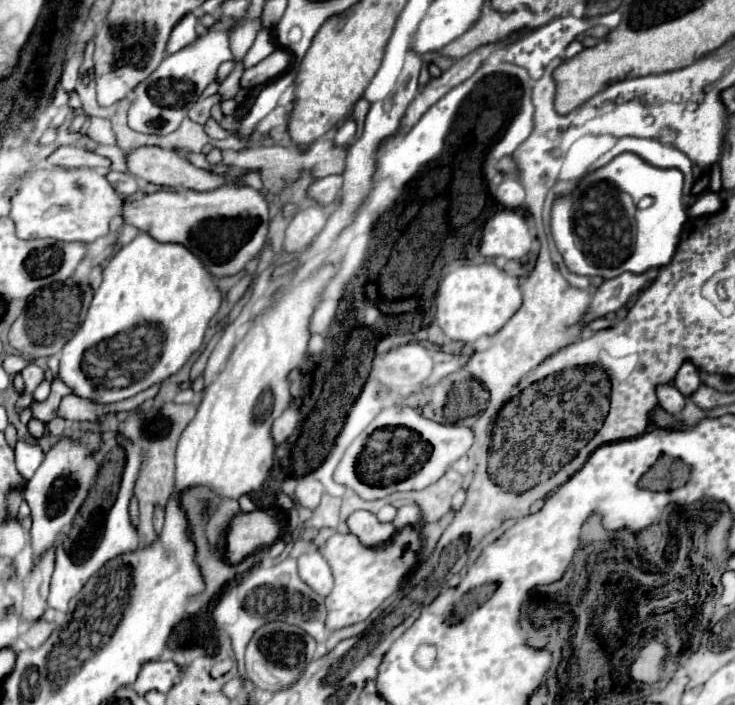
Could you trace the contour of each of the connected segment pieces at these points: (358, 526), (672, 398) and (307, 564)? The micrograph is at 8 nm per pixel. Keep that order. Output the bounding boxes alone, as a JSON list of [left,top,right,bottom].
[[346,510,396,546],[656,384,685,414],[298,550,332,596]]

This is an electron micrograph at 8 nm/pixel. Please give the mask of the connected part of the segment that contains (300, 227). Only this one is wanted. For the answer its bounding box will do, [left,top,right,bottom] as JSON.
[284,206,328,252]

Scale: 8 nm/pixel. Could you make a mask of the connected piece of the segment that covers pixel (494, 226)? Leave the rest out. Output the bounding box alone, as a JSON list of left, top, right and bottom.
[480,210,532,260]

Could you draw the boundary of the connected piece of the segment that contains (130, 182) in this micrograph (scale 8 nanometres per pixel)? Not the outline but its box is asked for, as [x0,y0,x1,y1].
[106,172,138,196]

